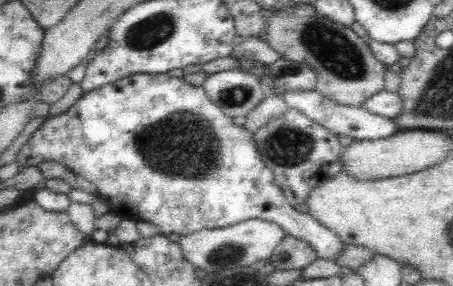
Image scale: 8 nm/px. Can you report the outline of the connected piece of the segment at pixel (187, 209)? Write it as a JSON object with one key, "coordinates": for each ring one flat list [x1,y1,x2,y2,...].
{"coordinates":[[140,73,121,78,118,82,100,86,97,90,92,90,92,92,86,93,82,98,79,98,66,112,54,118,47,118,24,144,16,159,23,167,37,166,42,161,49,160,60,162,69,171,75,173,76,176,85,177,89,182,93,183,101,199,107,202,112,213,120,215,123,218,133,219,134,221,146,220,147,222,153,222,153,224,161,227,165,235,171,234,171,232,186,235,198,230,233,226,233,224,251,218,258,218,259,220,263,219,267,222,272,222,287,232,287,234,308,242,315,249,318,258,323,260,335,262,343,254,343,250,345,250,345,243,339,238,337,233,317,222,312,216,309,216,309,213,299,212,294,209,294,205,283,196,280,187,274,182,273,172,269,168,266,168,261,160,252,133,244,127,243,123,223,114,207,97,202,86,187,84,181,78,171,78,171,76,167,76,166,74]]}

